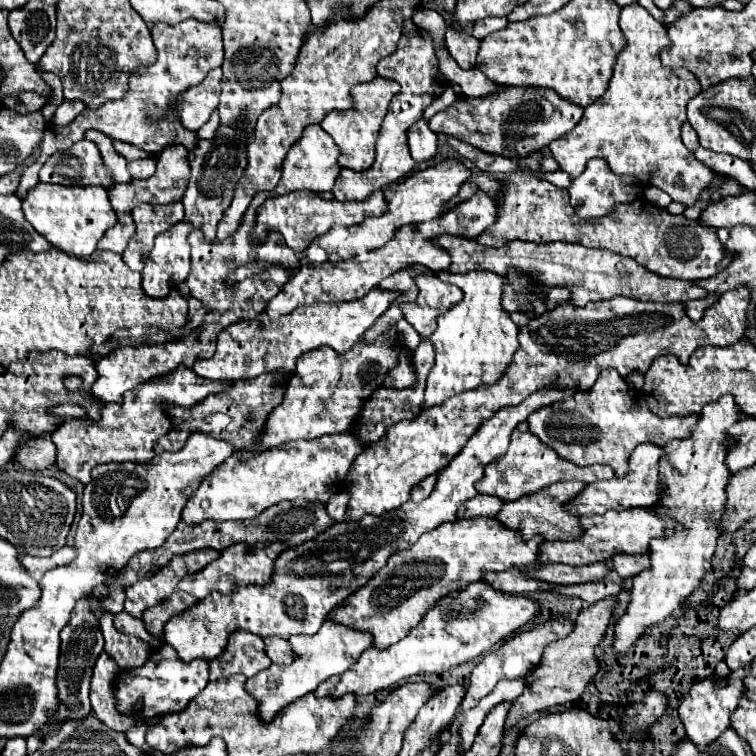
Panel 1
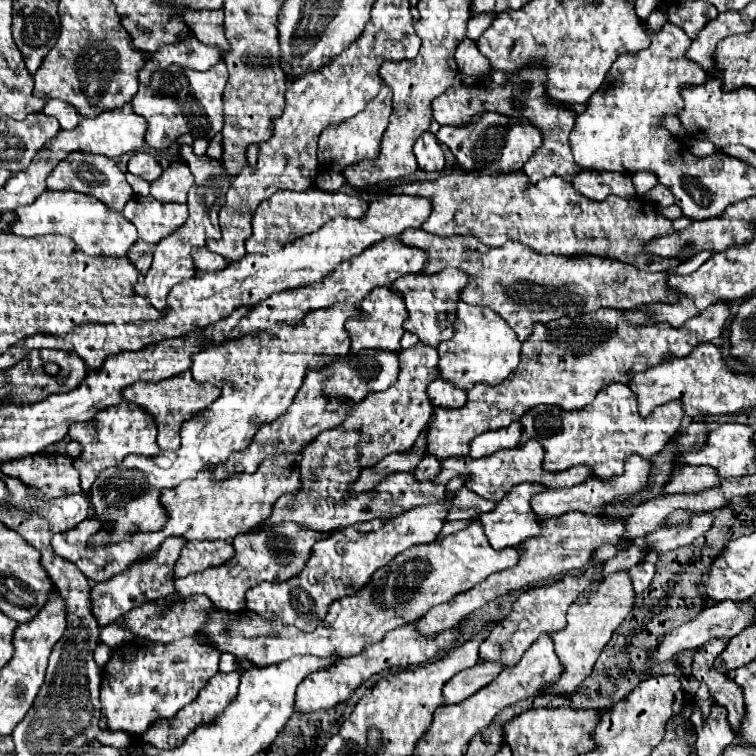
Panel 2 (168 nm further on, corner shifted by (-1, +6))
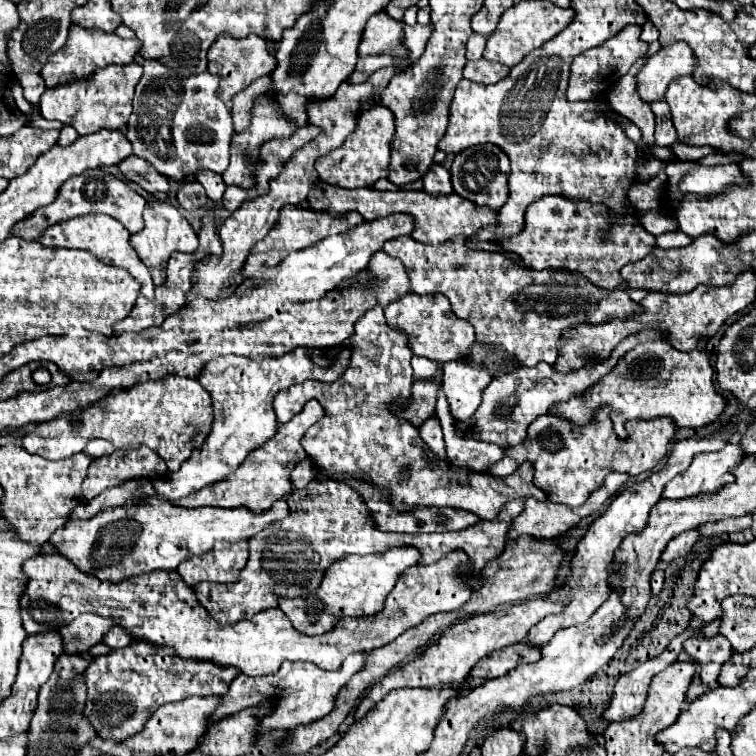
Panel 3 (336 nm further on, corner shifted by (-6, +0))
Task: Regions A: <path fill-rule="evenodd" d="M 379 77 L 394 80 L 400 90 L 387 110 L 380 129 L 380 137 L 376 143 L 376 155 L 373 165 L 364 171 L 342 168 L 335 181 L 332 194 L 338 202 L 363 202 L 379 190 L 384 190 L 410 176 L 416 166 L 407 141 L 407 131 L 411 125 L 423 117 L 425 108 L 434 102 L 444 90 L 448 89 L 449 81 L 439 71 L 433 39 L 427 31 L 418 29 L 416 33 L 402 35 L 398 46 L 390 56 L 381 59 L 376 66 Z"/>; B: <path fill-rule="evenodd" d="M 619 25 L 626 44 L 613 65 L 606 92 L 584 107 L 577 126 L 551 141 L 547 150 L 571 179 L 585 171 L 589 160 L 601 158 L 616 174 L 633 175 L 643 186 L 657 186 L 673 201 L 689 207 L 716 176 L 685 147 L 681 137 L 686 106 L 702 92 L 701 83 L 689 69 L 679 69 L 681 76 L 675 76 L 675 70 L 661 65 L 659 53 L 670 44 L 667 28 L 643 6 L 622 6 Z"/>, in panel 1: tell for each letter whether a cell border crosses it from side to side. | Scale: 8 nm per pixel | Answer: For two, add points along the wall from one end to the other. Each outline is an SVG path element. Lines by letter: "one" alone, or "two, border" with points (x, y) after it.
A: one
B: one

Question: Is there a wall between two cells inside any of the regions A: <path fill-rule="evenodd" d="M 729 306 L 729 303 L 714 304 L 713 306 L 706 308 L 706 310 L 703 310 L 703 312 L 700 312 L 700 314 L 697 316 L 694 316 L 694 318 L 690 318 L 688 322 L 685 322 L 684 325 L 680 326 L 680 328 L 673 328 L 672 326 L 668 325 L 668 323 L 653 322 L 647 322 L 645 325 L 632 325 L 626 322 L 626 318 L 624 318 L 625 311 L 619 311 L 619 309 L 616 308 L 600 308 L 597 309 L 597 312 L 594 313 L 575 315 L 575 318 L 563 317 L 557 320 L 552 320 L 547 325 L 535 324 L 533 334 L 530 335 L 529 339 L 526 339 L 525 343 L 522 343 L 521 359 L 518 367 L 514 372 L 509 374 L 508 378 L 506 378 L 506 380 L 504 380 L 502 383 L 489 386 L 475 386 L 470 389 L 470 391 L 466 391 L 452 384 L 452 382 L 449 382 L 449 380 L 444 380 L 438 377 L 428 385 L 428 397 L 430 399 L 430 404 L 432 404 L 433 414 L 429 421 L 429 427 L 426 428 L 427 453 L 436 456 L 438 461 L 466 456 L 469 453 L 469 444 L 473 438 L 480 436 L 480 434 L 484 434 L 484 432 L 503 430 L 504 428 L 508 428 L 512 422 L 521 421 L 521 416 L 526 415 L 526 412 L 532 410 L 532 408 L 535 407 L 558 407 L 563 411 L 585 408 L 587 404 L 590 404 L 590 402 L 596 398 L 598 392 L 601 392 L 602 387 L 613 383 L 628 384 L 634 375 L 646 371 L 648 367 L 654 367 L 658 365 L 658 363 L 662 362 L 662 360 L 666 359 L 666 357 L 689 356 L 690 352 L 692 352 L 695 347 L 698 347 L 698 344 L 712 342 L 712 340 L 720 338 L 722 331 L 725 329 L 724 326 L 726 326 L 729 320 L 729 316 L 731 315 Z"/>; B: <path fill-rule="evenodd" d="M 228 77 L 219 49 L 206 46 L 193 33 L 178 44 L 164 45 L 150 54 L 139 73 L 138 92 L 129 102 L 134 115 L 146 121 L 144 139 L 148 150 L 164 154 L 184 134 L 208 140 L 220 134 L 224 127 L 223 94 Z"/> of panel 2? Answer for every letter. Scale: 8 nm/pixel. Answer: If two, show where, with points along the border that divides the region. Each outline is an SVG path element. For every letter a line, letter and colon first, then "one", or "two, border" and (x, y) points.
A: two, border (467, 391), (465, 402), (462, 406), (456, 408), (436, 407), (433, 409)
B: two, border (220, 60), (204, 70), (173, 64), (167, 68), (157, 69), (146, 83), (139, 83)

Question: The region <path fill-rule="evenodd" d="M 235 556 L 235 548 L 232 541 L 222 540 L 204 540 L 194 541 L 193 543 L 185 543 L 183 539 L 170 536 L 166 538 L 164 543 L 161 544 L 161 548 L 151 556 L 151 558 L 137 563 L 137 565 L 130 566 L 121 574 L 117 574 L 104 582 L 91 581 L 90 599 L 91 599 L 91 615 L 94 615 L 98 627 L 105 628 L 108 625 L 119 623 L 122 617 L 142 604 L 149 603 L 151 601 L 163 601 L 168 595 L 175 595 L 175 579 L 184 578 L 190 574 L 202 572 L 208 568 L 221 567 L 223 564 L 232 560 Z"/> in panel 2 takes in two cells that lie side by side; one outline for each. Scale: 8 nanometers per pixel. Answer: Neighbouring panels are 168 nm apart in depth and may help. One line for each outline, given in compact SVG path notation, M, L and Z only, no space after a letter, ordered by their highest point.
M170 536L164 540L161 548L158 548L151 558L130 566L130 569L104 582L91 581L91 615L94 615L98 627L102 629L108 625L119 623L129 610L151 601L162 602L166 596L175 595L174 567L184 545L183 539Z
M204 540L185 543L174 567L175 579L221 567L235 556L232 541Z

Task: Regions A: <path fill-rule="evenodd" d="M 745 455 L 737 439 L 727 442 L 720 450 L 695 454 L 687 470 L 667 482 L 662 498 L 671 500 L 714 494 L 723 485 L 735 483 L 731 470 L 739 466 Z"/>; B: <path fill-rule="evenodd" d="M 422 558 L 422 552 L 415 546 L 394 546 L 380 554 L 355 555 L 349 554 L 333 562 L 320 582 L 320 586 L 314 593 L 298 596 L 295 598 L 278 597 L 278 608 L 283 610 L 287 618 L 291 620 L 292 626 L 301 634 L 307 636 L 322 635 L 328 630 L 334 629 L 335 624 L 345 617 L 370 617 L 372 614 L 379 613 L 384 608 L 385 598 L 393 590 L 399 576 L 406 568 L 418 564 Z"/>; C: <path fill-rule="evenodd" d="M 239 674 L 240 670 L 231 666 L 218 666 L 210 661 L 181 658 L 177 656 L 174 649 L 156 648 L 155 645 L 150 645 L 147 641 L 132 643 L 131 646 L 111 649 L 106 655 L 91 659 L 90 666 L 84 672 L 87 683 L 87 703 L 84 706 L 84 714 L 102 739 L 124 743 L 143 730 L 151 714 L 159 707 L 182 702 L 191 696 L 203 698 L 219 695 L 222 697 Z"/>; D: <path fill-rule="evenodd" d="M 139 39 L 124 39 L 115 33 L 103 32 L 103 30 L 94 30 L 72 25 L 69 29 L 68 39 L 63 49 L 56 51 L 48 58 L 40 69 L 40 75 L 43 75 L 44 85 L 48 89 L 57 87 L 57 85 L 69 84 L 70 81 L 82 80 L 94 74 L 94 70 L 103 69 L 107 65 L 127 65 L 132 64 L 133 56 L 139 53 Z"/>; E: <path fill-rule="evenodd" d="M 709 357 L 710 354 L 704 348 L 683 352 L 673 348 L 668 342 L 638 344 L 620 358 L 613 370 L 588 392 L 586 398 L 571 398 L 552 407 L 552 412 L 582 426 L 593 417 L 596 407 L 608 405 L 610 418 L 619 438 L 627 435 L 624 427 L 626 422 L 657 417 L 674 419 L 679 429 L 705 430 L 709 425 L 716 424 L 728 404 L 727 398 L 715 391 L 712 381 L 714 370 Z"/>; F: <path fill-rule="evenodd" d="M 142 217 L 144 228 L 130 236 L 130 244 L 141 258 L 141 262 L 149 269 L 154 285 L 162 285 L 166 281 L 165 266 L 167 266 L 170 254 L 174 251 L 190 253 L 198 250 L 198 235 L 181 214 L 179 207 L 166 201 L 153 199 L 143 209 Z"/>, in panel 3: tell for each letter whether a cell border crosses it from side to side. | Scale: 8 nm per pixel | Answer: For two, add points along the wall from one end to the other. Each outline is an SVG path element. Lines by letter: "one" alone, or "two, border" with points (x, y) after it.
A: one
B: one
C: one
D: one
E: one
F: one

